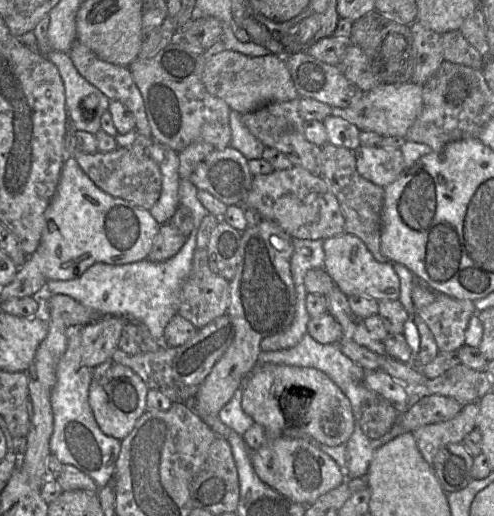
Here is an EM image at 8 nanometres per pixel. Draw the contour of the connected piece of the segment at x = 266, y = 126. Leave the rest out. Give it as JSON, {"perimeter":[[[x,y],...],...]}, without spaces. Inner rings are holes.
{"perimeter":[[[299,98],[269,103],[255,111],[241,114],[241,122],[265,147],[278,150],[294,165],[322,176],[322,147],[309,142],[305,137],[304,120],[299,115]]]}

